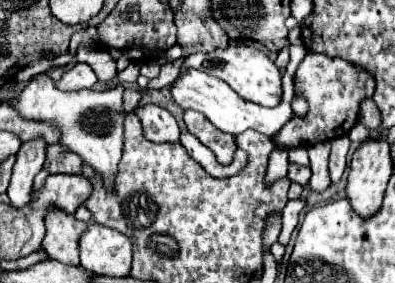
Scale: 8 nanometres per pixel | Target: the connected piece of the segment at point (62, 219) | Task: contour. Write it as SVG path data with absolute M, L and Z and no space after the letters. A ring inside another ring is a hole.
M48 207L48 215L44 217L46 237L44 237L44 251L66 265L80 265L78 259L78 237L86 229L86 223L78 221L74 215L60 211L56 207Z

